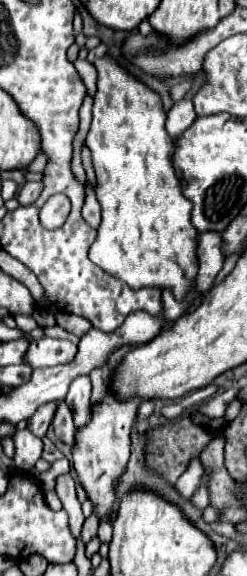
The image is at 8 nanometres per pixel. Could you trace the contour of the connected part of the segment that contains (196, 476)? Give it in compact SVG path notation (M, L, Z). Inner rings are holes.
M191 459L187 471L177 479L175 489L179 491L179 495L183 499L191 499L193 493L201 487L201 477L203 477L203 467L201 467L199 459Z

